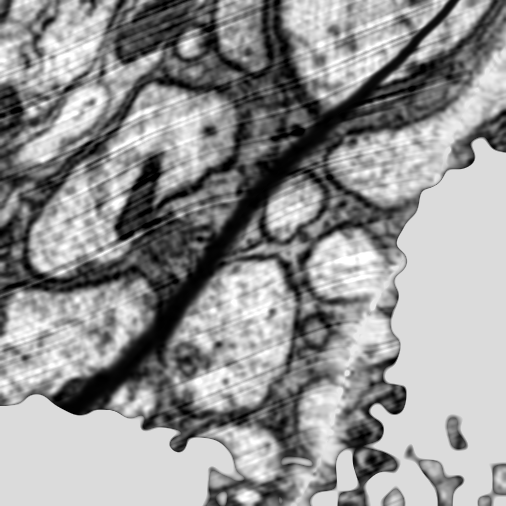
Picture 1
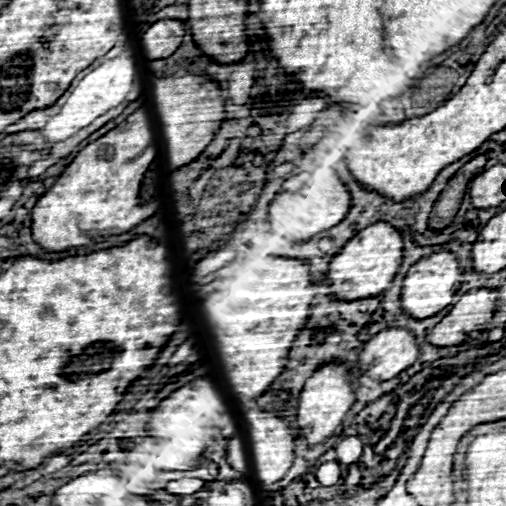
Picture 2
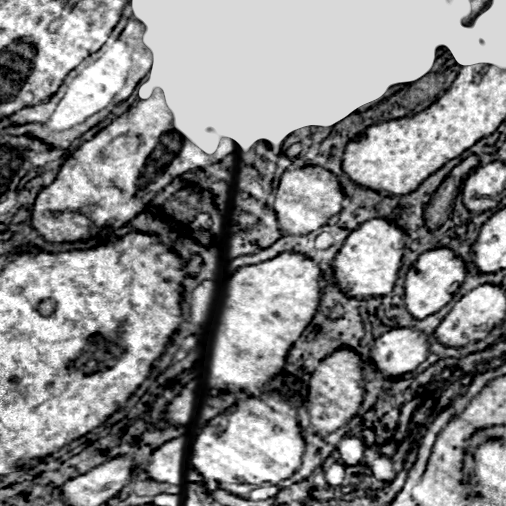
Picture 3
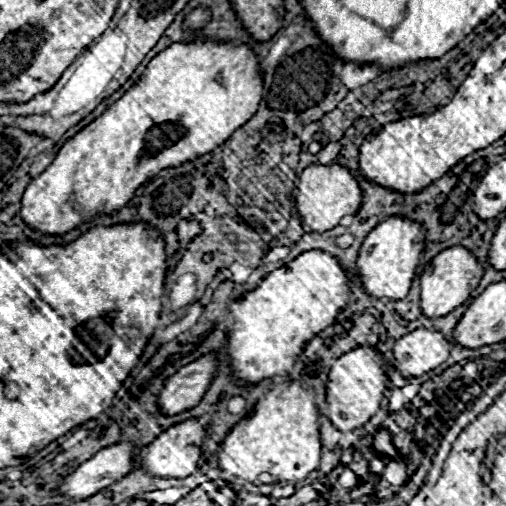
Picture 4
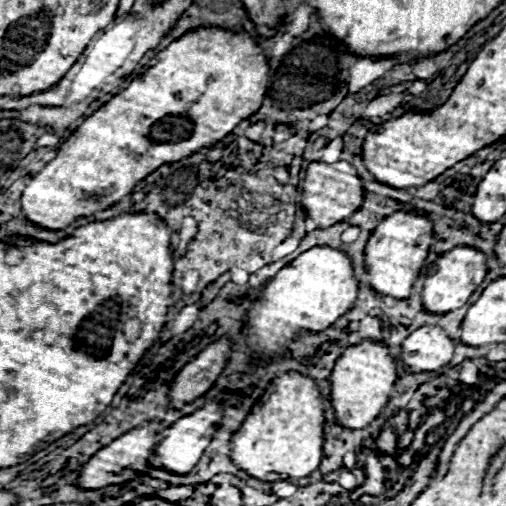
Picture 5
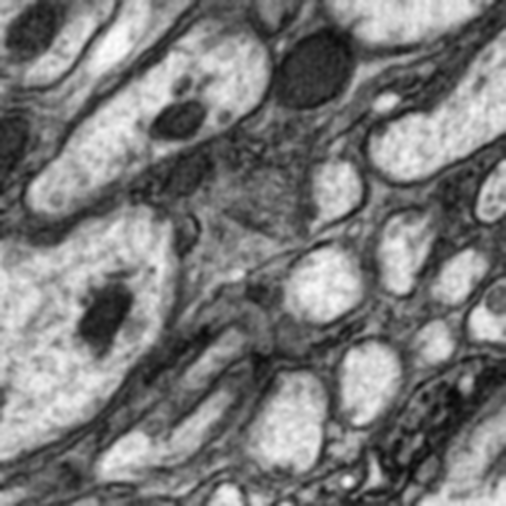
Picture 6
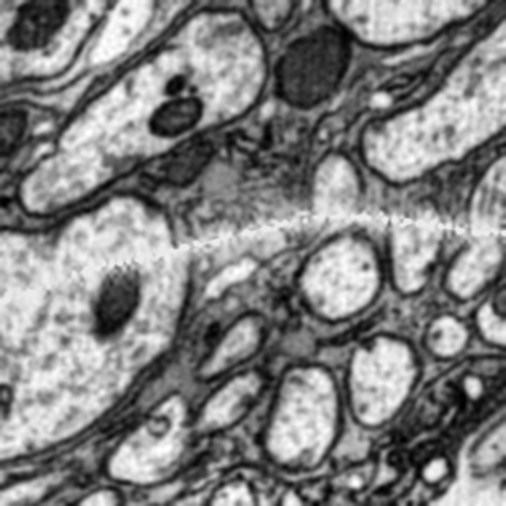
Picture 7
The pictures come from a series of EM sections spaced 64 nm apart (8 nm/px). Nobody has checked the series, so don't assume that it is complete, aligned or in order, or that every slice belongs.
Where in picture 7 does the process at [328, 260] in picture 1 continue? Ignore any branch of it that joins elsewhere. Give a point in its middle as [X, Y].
[415, 237]

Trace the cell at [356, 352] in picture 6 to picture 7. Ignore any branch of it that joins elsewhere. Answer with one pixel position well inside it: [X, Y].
[382, 372]

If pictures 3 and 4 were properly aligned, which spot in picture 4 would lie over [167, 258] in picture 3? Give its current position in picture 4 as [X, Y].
[147, 254]

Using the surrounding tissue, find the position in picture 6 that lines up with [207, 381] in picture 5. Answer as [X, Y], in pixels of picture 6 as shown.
[207, 381]

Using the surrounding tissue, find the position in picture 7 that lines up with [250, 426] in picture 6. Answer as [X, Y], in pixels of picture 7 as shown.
[257, 425]

